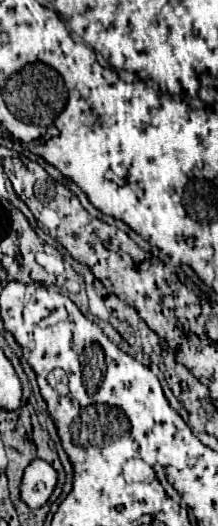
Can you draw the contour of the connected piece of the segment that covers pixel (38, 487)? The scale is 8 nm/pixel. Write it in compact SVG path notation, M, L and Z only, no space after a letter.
M36 458L24 470L24 478L22 478L22 486L20 486L20 498L30 508L40 508L50 498L56 482L58 482L58 472L52 468L52 464Z

